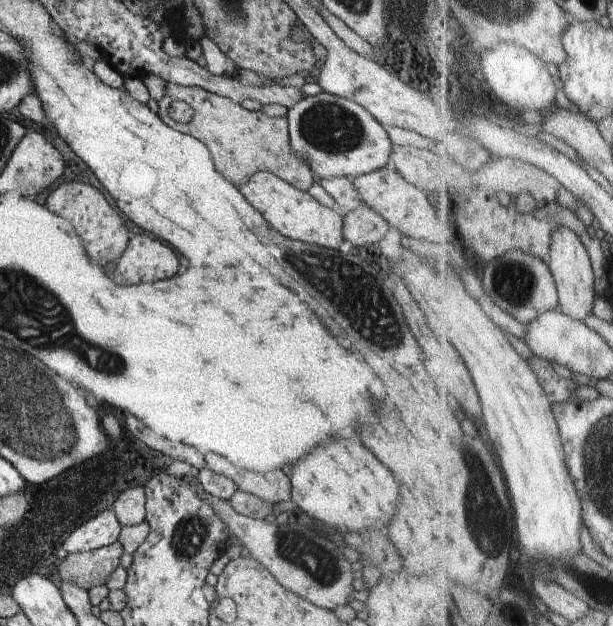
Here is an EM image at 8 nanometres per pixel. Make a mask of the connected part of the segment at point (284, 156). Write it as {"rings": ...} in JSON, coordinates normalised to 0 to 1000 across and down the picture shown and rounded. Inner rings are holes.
{"rings":[[[276,131],[269,136],[269,152],[256,168],[261,192],[279,206],[313,216],[333,228],[352,273],[385,299],[395,297],[416,275],[427,272],[496,307],[502,307],[512,294],[511,273],[476,240],[467,188],[437,187],[424,176],[405,177],[392,166],[326,139],[294,137]],[[289,160],[303,163],[316,176],[308,196],[289,196],[277,188],[276,173]]]}

